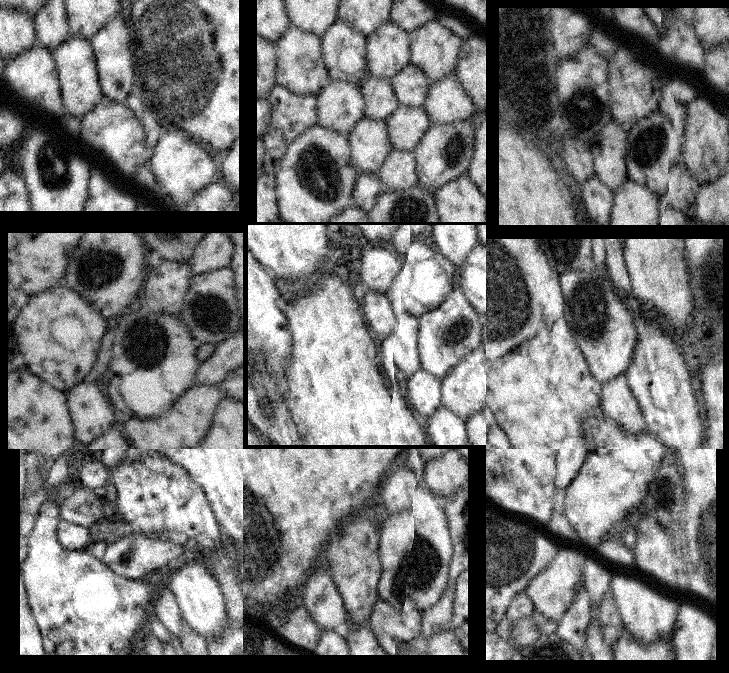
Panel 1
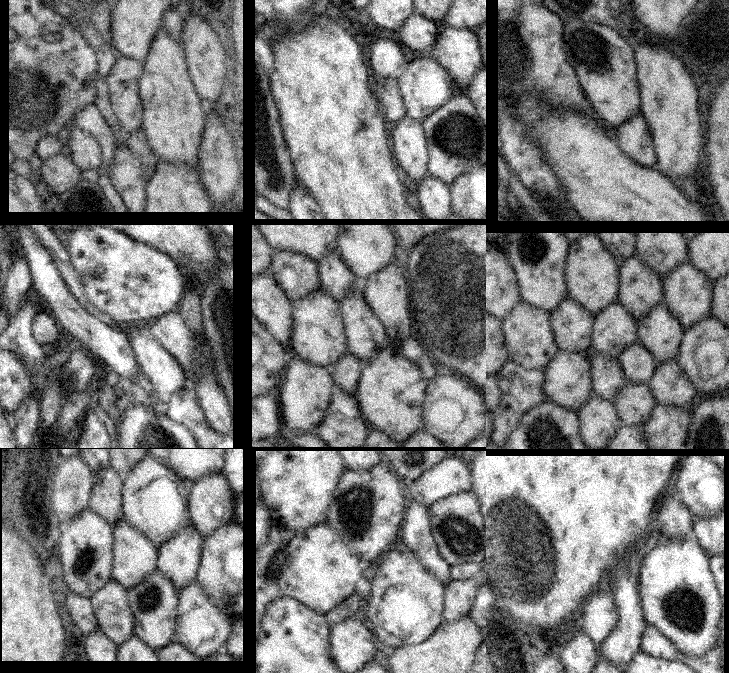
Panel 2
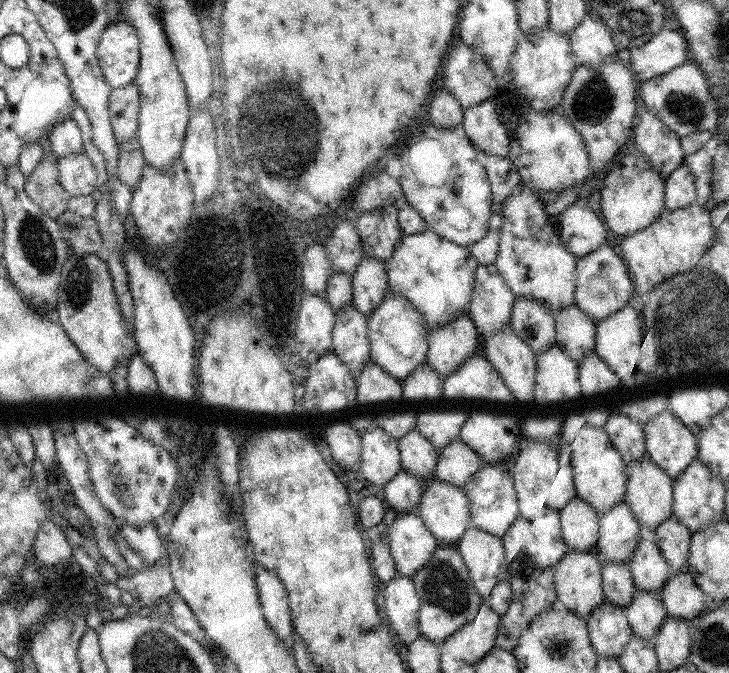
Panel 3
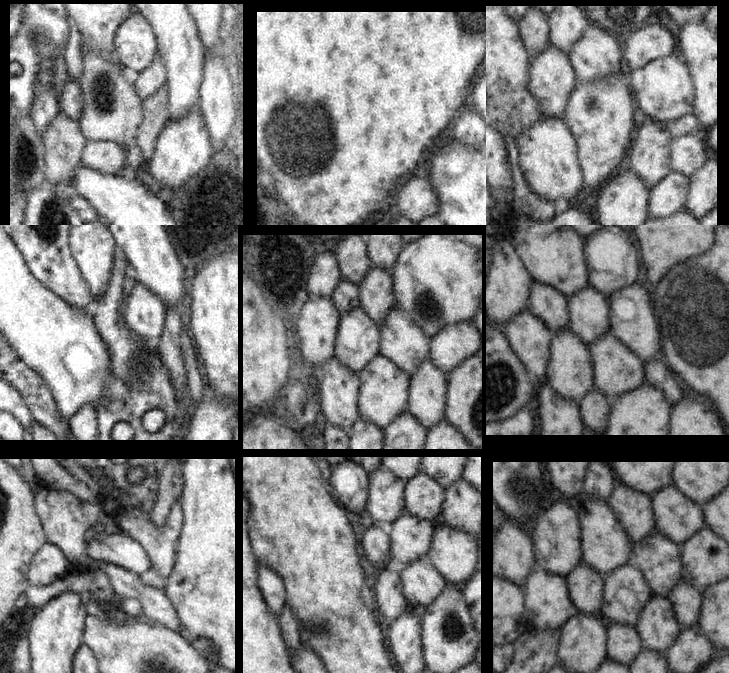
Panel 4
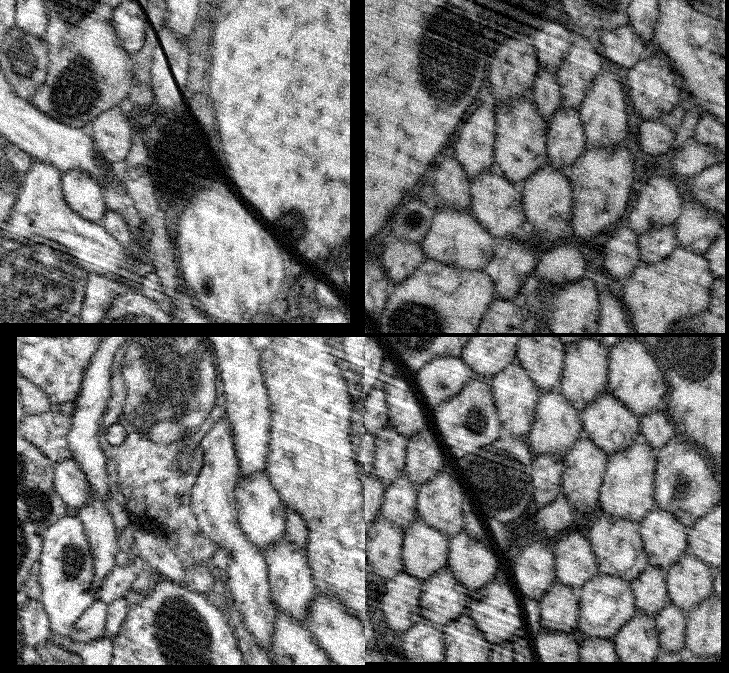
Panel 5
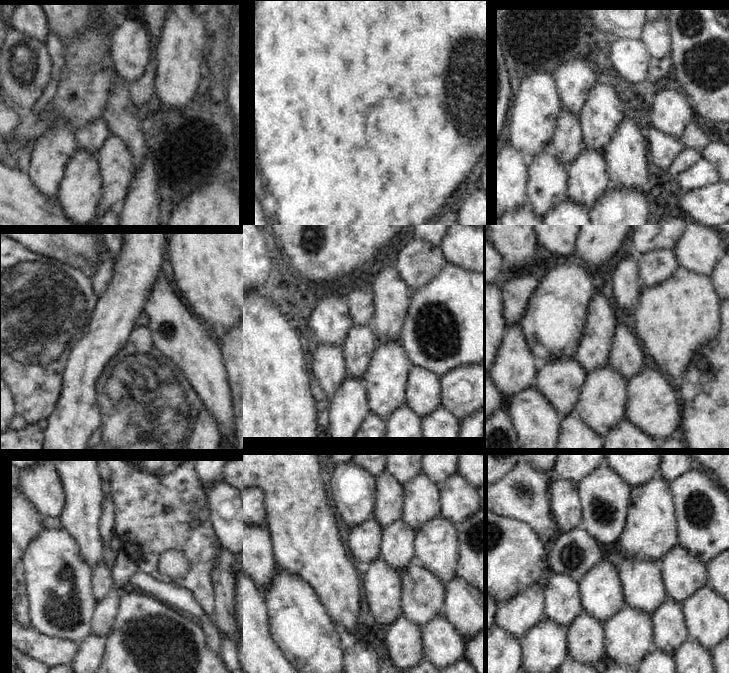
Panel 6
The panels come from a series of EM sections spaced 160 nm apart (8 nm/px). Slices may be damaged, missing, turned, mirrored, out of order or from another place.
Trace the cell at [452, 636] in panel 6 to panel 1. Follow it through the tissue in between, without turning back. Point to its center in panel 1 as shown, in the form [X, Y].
[423, 280]

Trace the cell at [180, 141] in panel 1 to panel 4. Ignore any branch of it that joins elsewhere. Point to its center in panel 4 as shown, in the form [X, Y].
[702, 467]

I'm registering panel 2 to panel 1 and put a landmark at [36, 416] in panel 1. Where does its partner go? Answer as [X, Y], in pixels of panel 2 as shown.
[292, 632]

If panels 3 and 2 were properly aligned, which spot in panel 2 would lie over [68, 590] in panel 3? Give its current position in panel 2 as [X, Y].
[64, 370]

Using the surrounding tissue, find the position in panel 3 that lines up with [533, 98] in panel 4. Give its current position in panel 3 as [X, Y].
[540, 111]

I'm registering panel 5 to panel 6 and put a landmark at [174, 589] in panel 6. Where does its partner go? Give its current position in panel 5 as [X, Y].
[183, 566]

